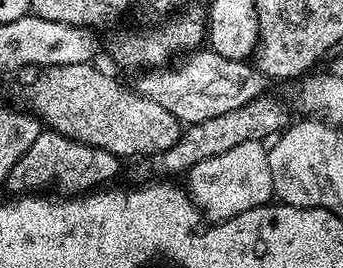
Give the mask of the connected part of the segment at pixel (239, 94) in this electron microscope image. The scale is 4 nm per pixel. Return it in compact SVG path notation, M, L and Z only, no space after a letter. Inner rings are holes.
M196 50L170 66L153 68L140 76L143 77L137 85L139 95L165 106L165 110L176 116L183 126L205 122L205 118L217 118L229 110L237 110L239 106L253 102L253 98L264 95L269 84L268 77L247 60L221 58L221 54L210 50Z

